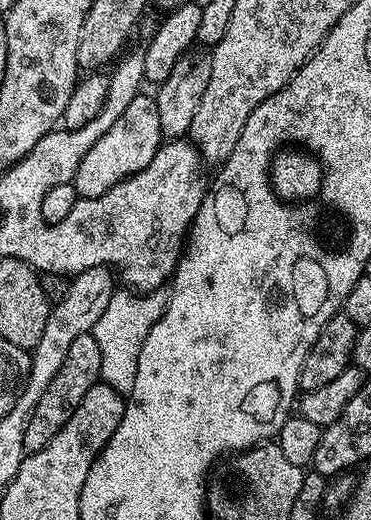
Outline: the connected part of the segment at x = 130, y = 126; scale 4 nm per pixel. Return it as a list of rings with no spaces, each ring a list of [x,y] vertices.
[[[140,93],[132,101],[132,105],[125,110],[112,129],[91,146],[83,159],[73,168],[72,182],[79,199],[91,199],[108,193],[120,181],[124,181],[129,175],[140,173],[152,157],[156,157],[159,147],[162,146],[162,130],[160,129],[160,113],[156,113],[156,105],[153,98],[146,93]]]

